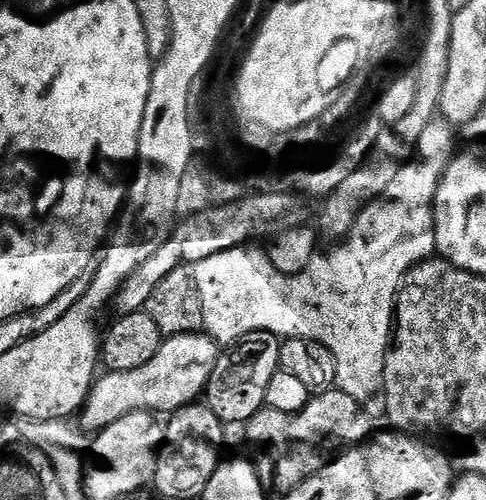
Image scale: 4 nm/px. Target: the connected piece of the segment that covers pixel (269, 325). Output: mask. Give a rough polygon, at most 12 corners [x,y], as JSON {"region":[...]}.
{"region":[[457,130],[418,139],[327,257],[194,266],[203,332],[314,339],[335,388],[384,388],[396,295],[436,253]]}

